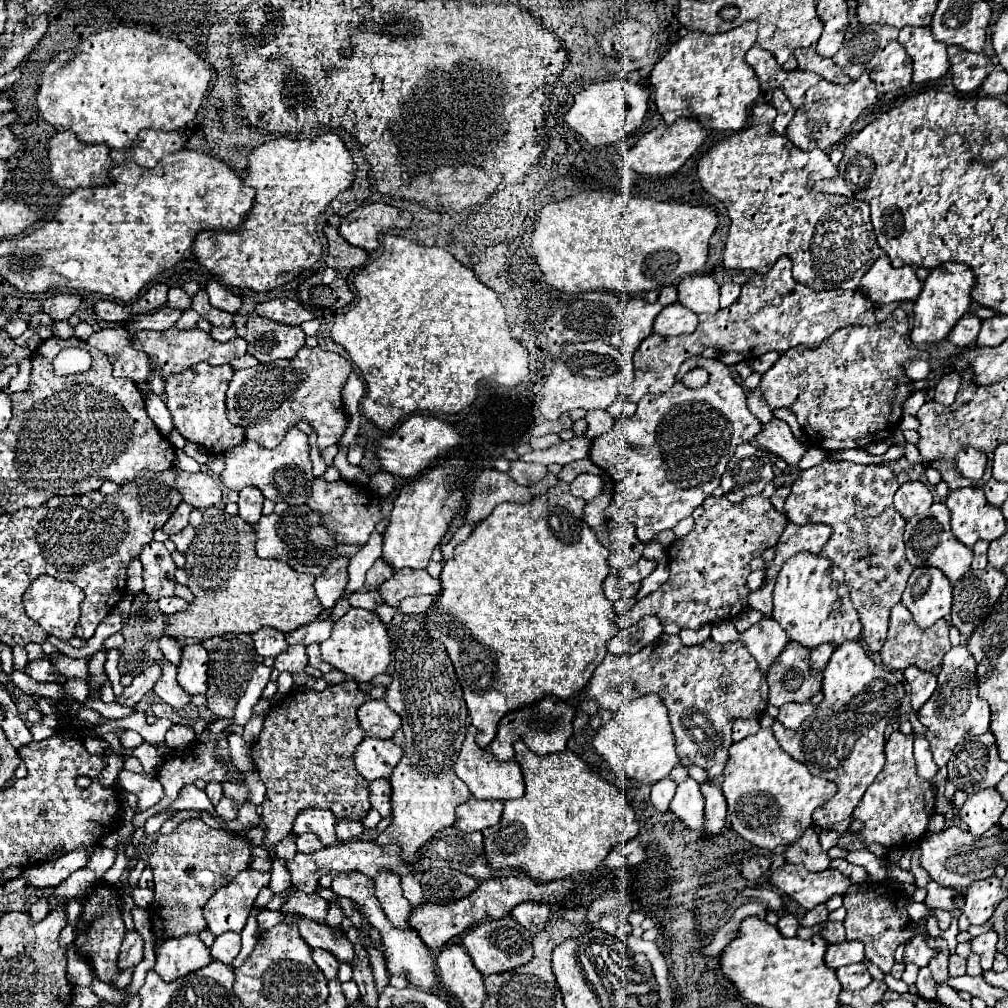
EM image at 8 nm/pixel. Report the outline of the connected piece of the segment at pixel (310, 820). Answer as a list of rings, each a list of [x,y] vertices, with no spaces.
[[[305,808],[305,810],[301,810],[301,814],[297,814],[293,832],[297,836],[305,834],[305,832],[313,832],[319,836],[319,840],[325,846],[333,846],[337,842],[337,836],[333,834],[335,824],[337,822],[333,822],[333,812],[321,810],[321,808]]]

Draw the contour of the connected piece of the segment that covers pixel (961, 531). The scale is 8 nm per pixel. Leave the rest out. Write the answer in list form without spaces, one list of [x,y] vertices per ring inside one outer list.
[[[979,488],[949,490],[947,508],[951,510],[951,528],[959,542],[973,546],[977,540],[993,542],[1005,534],[1005,518],[991,506]]]

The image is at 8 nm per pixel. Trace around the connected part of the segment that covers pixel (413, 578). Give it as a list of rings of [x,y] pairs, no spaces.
[[[403,568],[393,574],[387,582],[381,584],[379,594],[389,606],[399,606],[399,602],[407,596],[419,596],[419,594],[439,594],[441,582],[437,578],[431,578],[427,570],[411,570]]]

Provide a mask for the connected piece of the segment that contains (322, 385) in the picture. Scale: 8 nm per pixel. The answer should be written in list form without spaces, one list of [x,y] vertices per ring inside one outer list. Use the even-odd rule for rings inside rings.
[[[303,346],[295,358],[257,364],[255,368],[237,370],[227,388],[229,422],[245,428],[245,438],[259,442],[263,448],[275,448],[289,428],[307,422],[317,432],[317,448],[337,444],[347,426],[347,412],[341,402],[341,388],[347,382],[351,364],[321,348]]]

